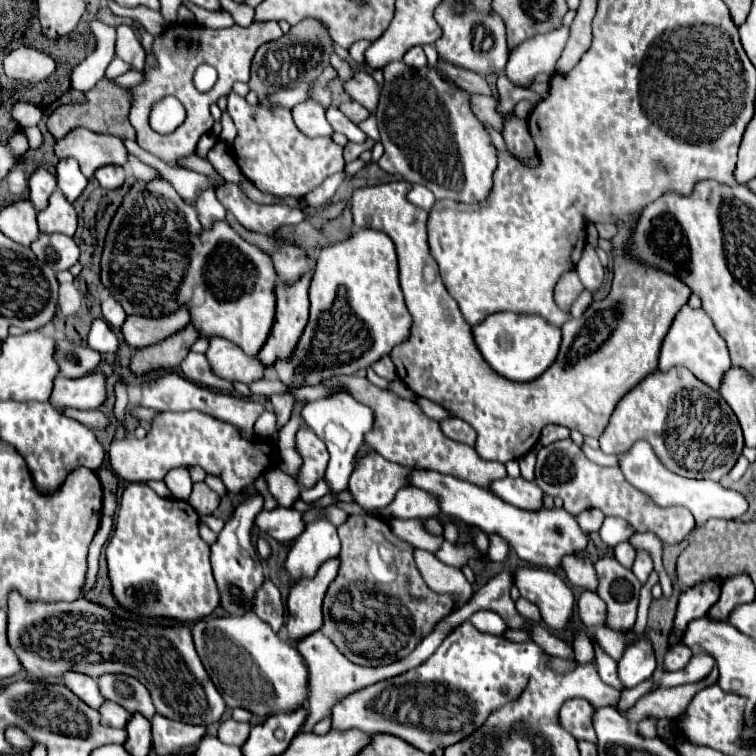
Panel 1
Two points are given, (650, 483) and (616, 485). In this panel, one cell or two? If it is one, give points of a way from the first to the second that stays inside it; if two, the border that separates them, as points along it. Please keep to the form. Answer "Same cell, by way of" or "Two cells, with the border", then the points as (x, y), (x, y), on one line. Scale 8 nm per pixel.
Two cells, with the border (618, 467), (620, 467), (624, 478), (628, 481), (628, 484), (631, 484), (631, 487), (643, 492), (659, 507), (665, 507)

